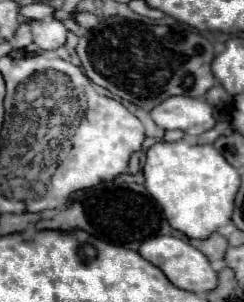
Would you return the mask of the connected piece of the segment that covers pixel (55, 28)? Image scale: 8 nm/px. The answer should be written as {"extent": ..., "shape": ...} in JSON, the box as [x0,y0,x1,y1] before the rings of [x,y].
{"extent":[32,17,66,49],"shape":[[[48,17],[44,21],[32,21],[32,35],[34,35],[34,43],[40,49],[60,49],[66,43],[66,27],[62,21]]]}

